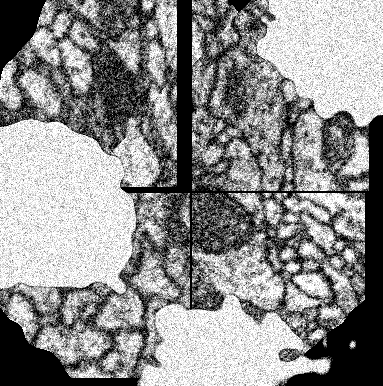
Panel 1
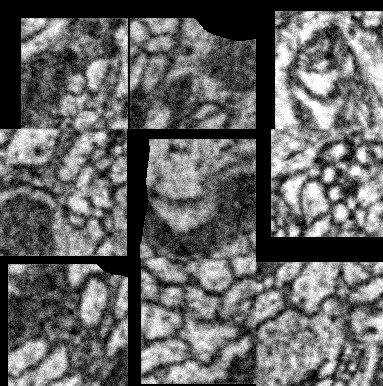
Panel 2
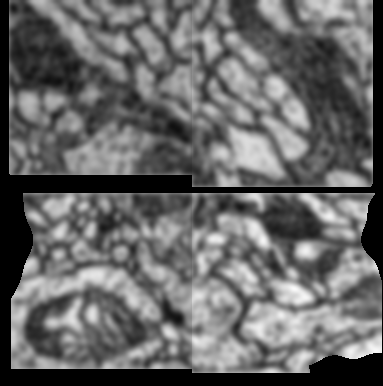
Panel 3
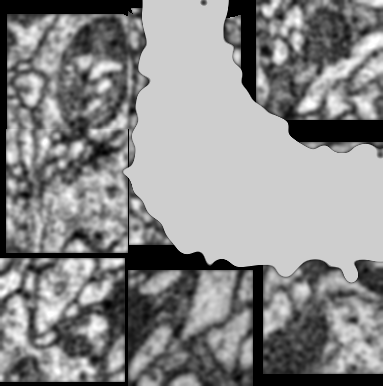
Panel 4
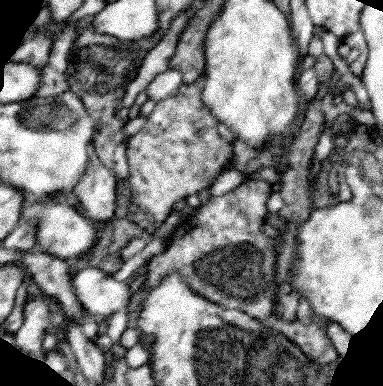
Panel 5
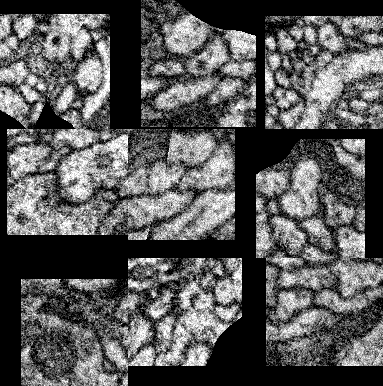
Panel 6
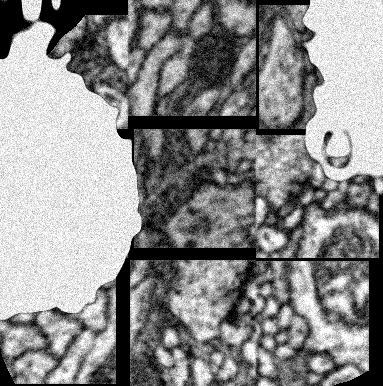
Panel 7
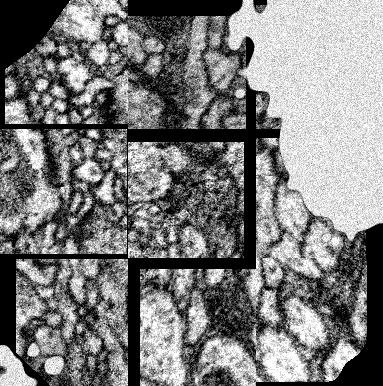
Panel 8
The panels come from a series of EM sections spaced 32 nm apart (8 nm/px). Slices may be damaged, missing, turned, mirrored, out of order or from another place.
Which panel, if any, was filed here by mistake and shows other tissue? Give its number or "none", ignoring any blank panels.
5

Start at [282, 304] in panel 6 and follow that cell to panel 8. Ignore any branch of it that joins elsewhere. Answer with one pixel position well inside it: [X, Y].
[224, 68]

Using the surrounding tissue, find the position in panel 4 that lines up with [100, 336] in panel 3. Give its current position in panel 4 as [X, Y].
[79, 96]

